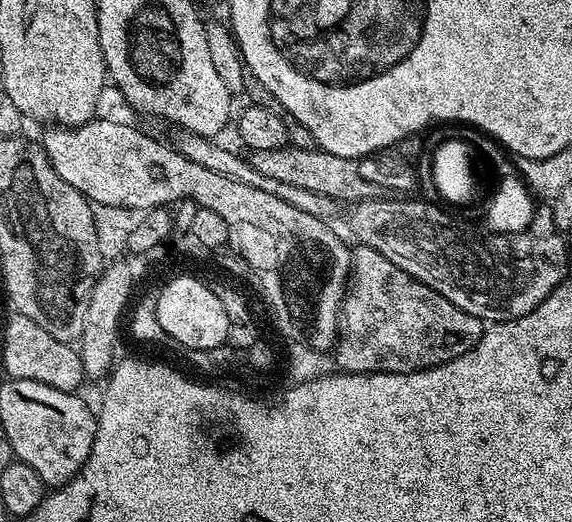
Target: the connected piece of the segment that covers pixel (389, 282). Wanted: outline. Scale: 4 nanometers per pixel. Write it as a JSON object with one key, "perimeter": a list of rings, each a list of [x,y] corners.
{"perimeter":[[[357,244],[352,249],[352,272],[344,305],[340,309],[340,332],[336,338],[334,354],[335,368],[341,373],[413,373],[419,369],[438,367],[458,355],[466,355],[478,343],[484,333],[485,322],[474,315],[454,307],[450,299],[442,299],[438,291],[418,283],[402,267],[394,267],[386,255],[378,255],[374,247]]]}

